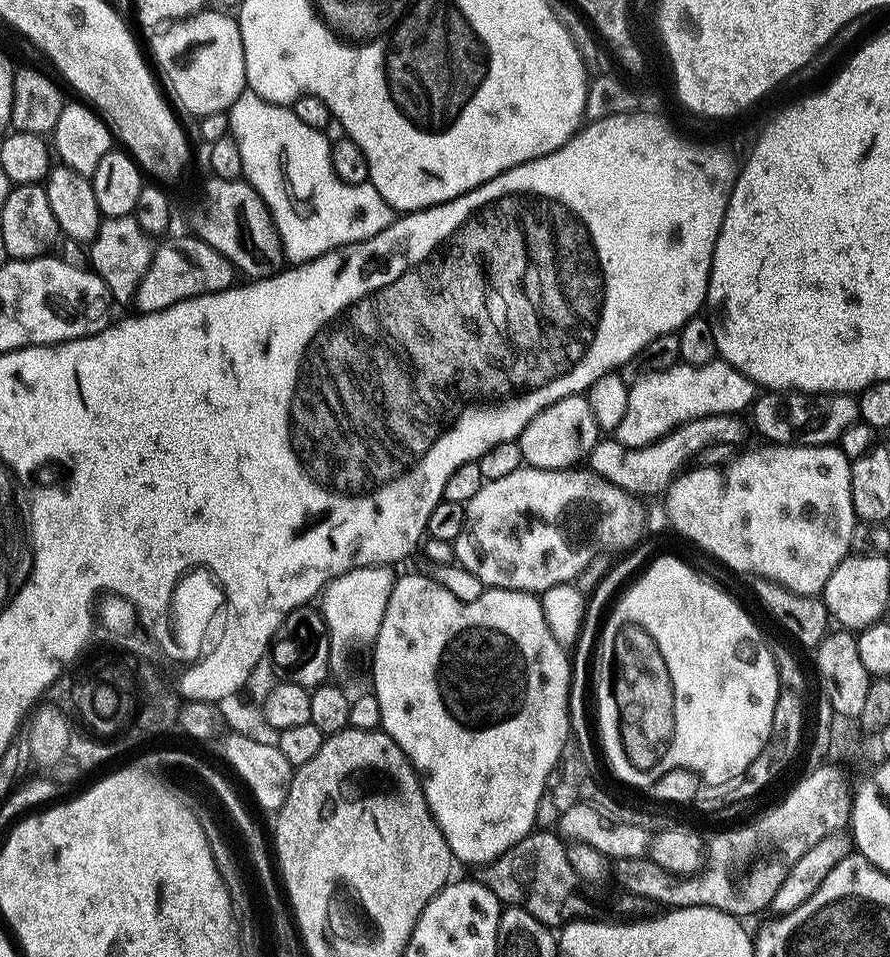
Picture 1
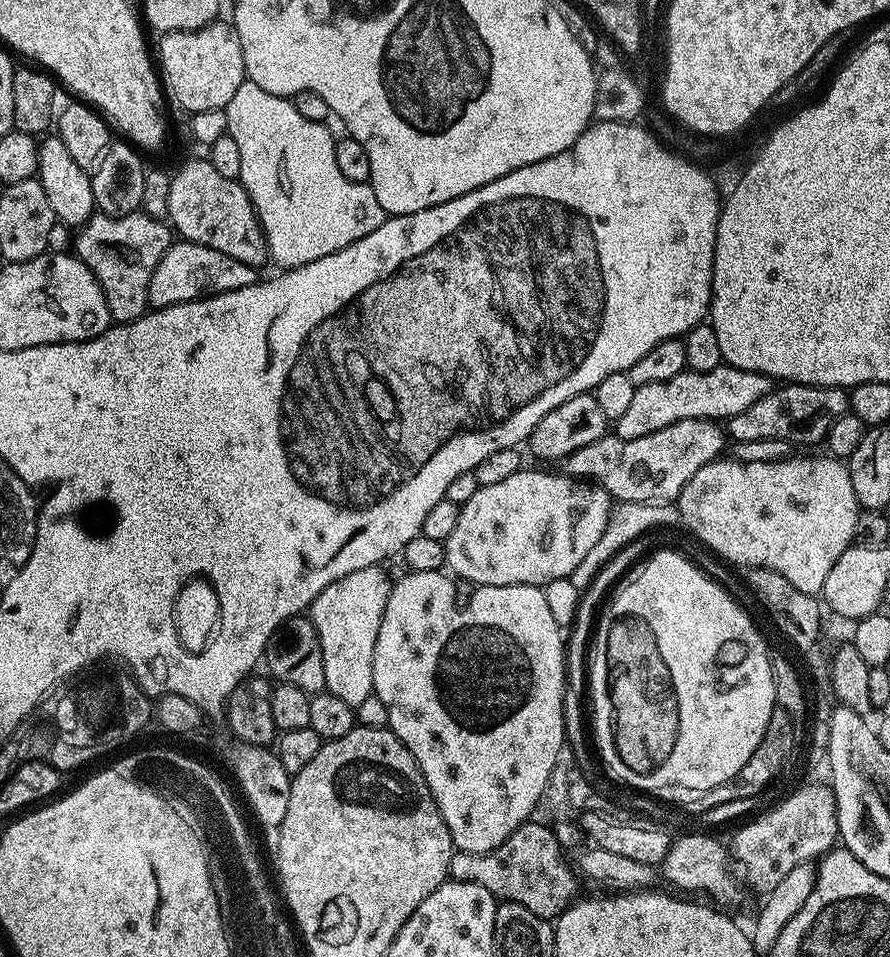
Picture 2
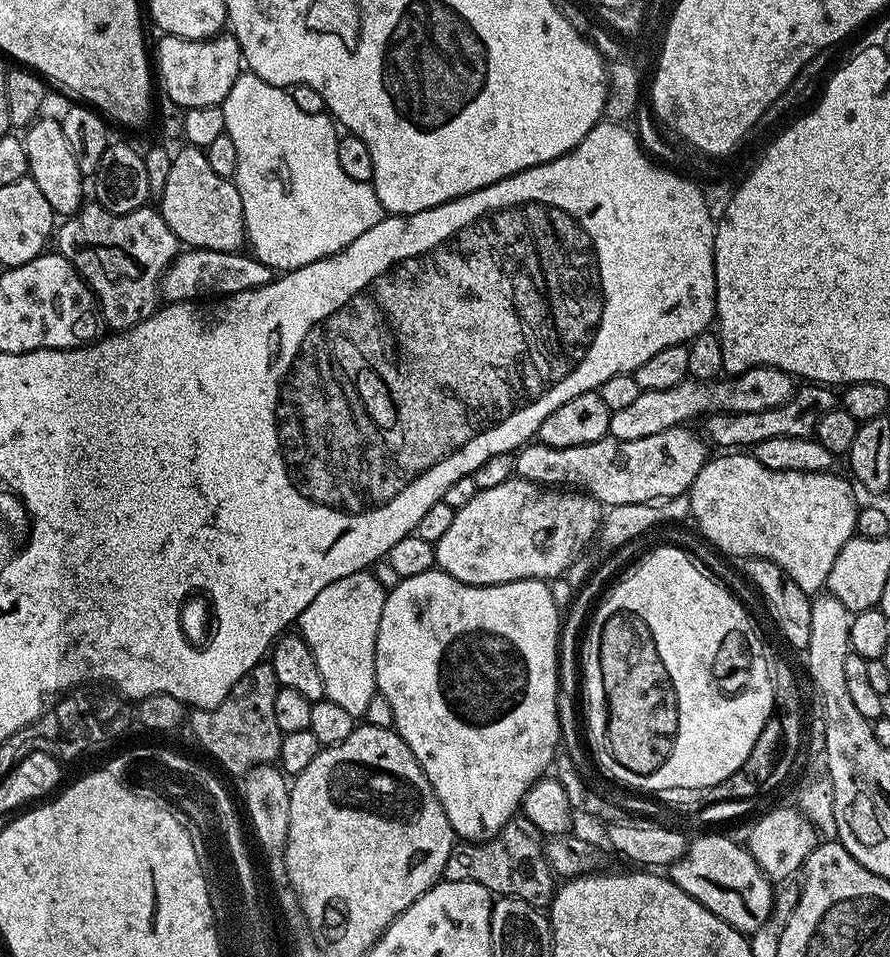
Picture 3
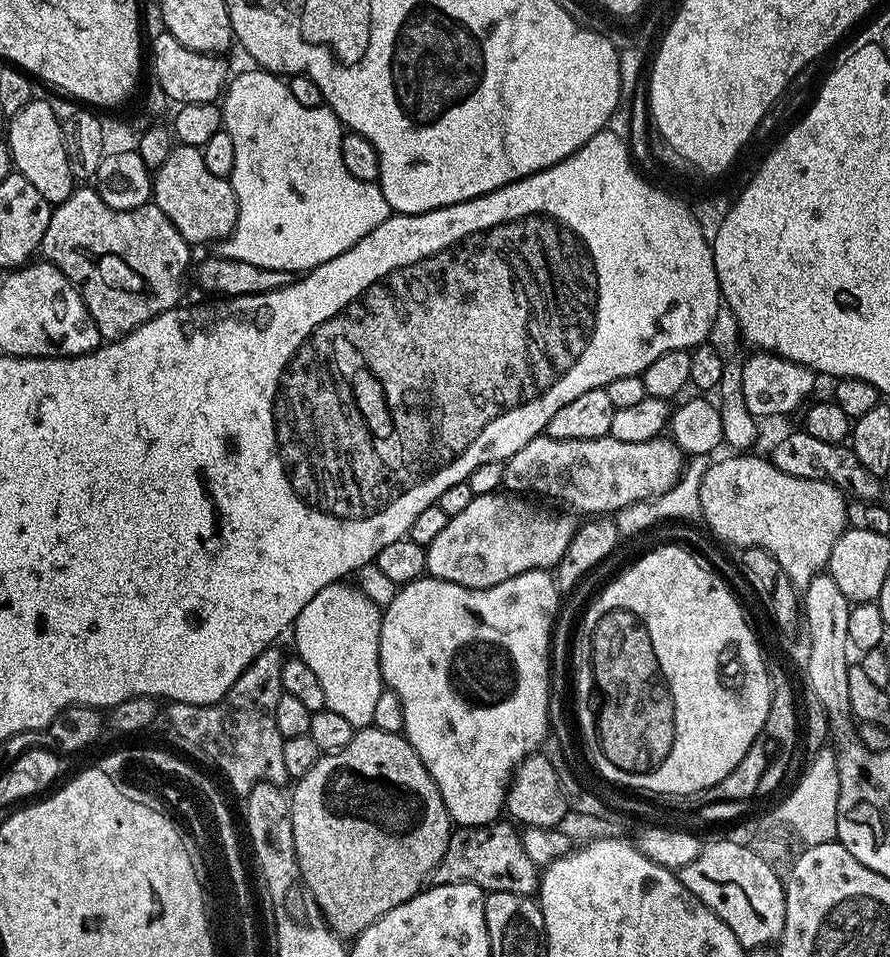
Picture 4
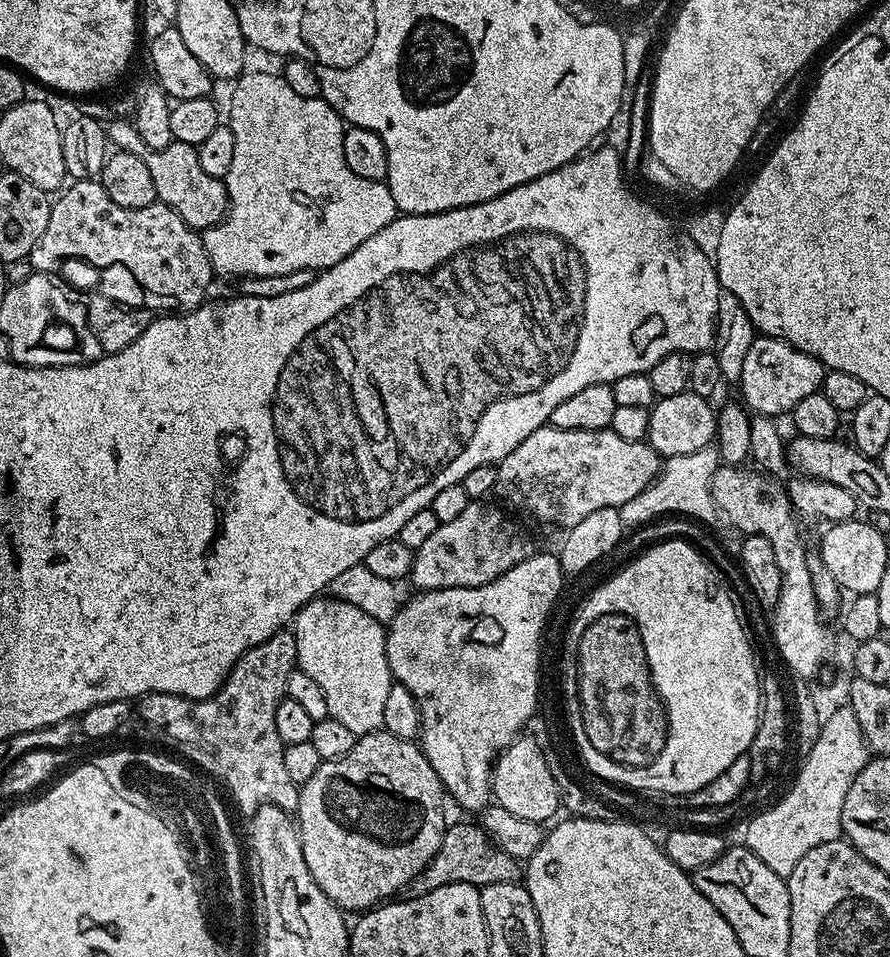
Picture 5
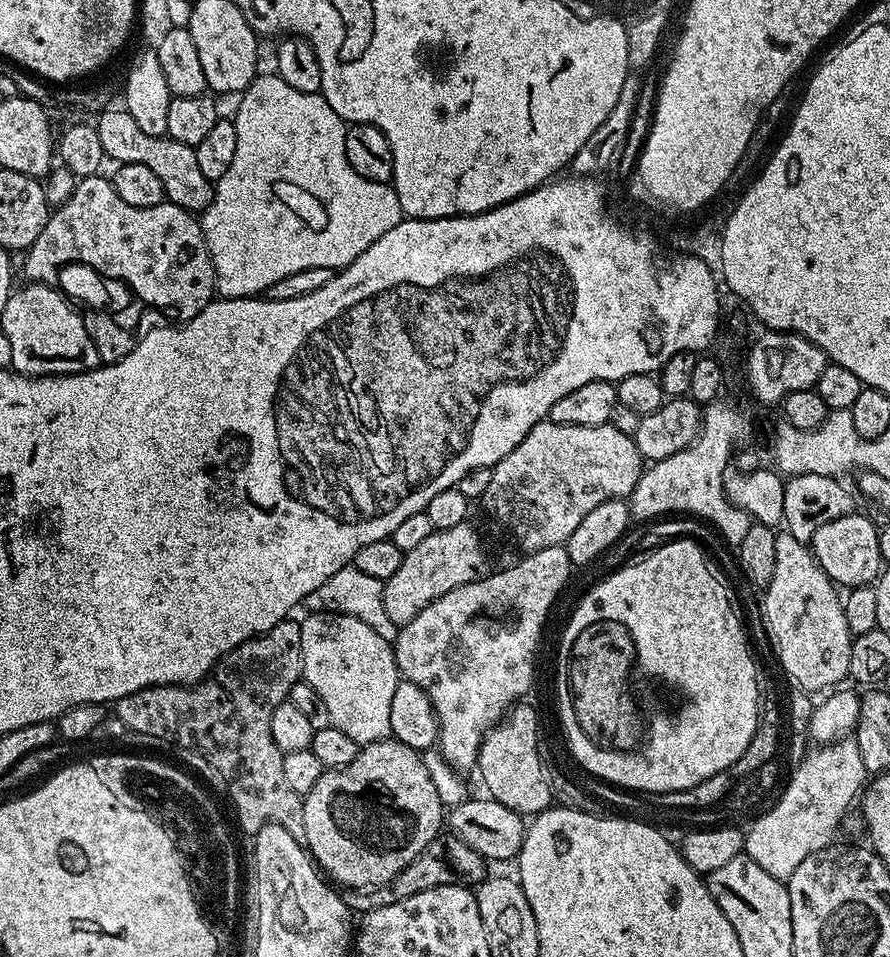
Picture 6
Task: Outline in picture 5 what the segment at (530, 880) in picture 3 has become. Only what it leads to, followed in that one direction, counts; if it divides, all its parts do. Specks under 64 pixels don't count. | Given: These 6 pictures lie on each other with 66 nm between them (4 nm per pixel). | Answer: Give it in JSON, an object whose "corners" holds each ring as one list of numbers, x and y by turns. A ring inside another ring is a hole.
{"corners":[[479,823,452,824,444,829,442,846,438,846,438,854,430,858,430,862,418,875,405,886,405,897,430,894,430,890,438,890,438,886,451,884,497,884,498,882,516,882,521,879,522,868,517,860,510,858,496,845]]}

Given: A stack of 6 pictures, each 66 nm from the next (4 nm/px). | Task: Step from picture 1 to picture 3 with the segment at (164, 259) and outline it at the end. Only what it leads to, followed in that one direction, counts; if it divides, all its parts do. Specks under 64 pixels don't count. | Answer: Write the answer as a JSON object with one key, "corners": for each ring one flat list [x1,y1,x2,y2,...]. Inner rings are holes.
{"corners":[[205,248,181,251,160,279,160,295,168,302,200,302,205,298,223,298,272,283,274,269,251,254,219,252]]}

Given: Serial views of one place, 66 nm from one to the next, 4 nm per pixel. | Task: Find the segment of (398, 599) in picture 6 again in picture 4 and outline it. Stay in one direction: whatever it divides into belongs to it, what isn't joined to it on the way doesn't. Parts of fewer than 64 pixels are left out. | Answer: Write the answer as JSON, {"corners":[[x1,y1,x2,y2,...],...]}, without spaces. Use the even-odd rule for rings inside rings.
{"corners":[[504,490,473,496,470,506,449,516,438,538,427,544,427,575,467,588,489,588,530,570,555,569,575,536,577,517,564,510,547,512,528,500]]}

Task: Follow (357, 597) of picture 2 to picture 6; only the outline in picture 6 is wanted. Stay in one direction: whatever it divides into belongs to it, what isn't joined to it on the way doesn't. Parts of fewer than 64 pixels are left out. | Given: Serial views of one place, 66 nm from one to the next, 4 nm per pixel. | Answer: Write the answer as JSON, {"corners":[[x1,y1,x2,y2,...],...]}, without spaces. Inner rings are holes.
{"corners":[[313,612,299,621,302,630,302,673,303,683,318,690,326,710,330,710,332,727,342,730,342,734,354,738,361,746,373,744,391,737,390,702,394,699,394,690,401,682,401,674,396,665,396,649,382,638,373,627,361,619,350,617,346,613]]}

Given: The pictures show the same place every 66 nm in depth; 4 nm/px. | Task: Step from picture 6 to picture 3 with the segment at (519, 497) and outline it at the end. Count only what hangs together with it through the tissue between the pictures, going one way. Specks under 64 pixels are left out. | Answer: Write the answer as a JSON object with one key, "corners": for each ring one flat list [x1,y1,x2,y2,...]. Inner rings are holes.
{"corners":[[681,426,662,430,662,434,650,434,650,438,634,438,633,440,619,440,607,435,603,440,593,444,566,446,565,448,529,442,515,453,515,475,521,480,531,480,533,484,541,486,567,486,569,489,579,490,592,496,596,503,601,506,651,504,674,500,687,493,694,482,694,478,698,478,702,466,707,464,710,459,709,445,702,439,699,431,697,433,691,432,690,429,691,427]]}

